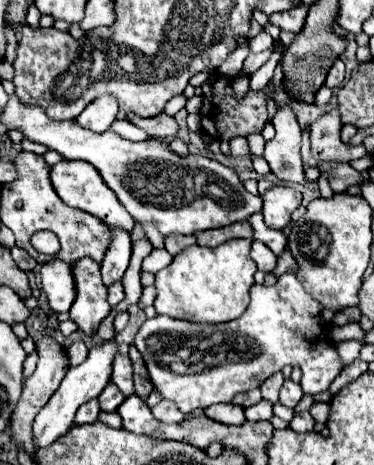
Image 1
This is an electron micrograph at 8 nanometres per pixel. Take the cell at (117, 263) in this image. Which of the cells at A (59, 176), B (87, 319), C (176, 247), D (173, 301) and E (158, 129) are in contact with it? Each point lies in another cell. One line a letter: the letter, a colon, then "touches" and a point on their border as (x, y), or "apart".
A: touches (120, 227)
B: touches (101, 276)
C: apart
D: apart
E: apart

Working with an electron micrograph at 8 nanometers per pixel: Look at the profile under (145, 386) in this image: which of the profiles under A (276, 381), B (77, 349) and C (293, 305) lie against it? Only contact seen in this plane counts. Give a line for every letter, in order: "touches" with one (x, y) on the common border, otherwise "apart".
A: apart
B: apart
C: touches (145, 365)

